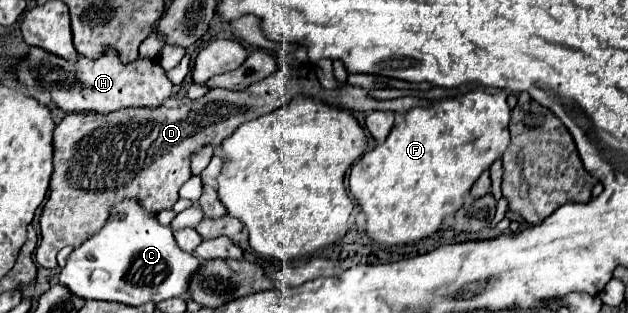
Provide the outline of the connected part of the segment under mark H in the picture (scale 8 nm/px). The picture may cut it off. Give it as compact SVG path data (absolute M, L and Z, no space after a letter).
M29 50L27 58L17 66L17 78L27 88L31 96L35 94L49 94L49 98L67 112L101 112L109 114L119 108L129 106L161 106L163 100L171 96L173 84L165 78L165 70L153 60L135 60L129 66L121 66L117 62L117 54L113 56L111 50L105 58L89 60L79 58L75 64L45 54L43 50Z

